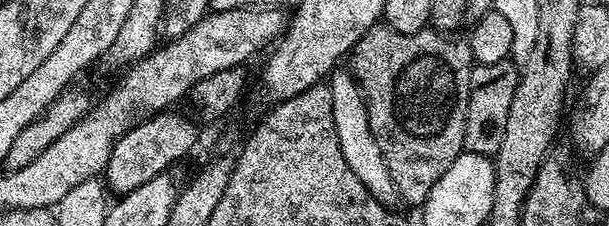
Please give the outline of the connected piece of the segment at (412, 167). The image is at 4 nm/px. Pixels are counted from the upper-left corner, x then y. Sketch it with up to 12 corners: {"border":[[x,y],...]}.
{"border":[[377,24],[349,55],[400,199],[464,153],[470,41]]}

